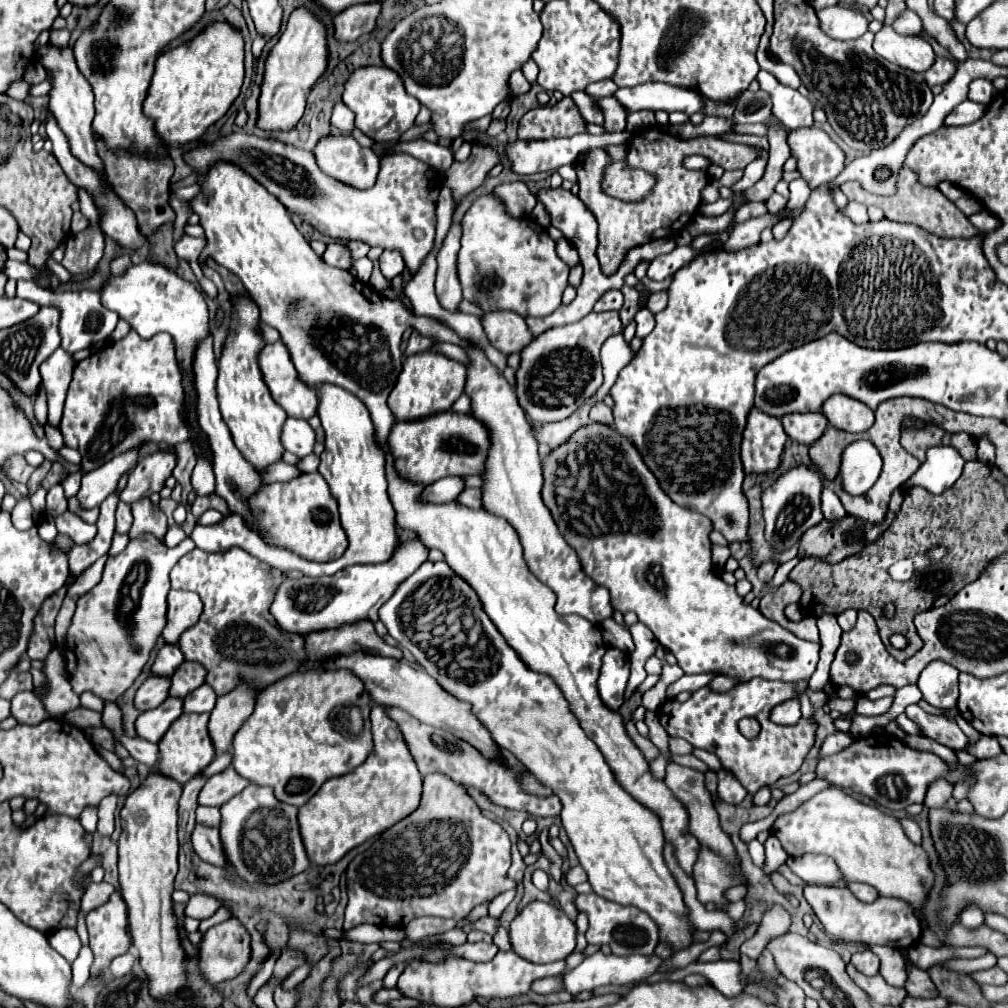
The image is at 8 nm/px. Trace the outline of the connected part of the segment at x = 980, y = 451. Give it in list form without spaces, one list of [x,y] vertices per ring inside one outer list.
[[[981,438],[979,442],[977,442],[977,460],[979,462],[983,462],[983,464],[993,464],[993,460],[995,460],[995,454],[993,454],[993,444],[989,442],[989,440],[985,440],[985,438]]]

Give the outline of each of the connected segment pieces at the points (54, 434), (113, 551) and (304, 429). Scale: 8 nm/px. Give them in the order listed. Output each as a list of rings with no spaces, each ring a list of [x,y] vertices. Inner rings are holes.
[[[49,424],[45,426],[45,437],[49,440],[49,444],[51,444],[55,450],[65,448],[65,442],[61,440],[61,432],[59,432],[59,430],[55,430],[55,428],[51,428]]]
[[[115,532],[108,555],[111,557],[122,552],[126,548],[129,540],[128,534],[119,534]]]
[[[287,418],[285,428],[281,432],[281,444],[287,452],[301,456],[307,456],[313,452],[315,446],[315,432],[305,420],[297,418]]]

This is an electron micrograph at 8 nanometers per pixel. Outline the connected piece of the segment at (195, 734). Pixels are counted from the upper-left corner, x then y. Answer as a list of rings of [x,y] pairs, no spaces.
[[[181,714],[159,740],[159,774],[173,778],[179,784],[189,782],[193,776],[201,774],[203,768],[215,758],[215,748],[207,734],[207,720],[209,714]]]

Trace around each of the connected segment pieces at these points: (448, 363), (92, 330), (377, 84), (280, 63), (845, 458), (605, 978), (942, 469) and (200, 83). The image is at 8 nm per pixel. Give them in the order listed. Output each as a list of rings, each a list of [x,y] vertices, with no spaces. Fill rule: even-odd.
[[[435,352],[413,354],[405,360],[397,384],[389,396],[389,408],[397,420],[413,422],[429,418],[437,412],[451,410],[453,402],[461,396],[465,386],[465,366]]]
[[[17,280],[17,297],[35,300],[41,306],[55,306],[61,310],[61,320],[59,320],[59,336],[61,336],[61,348],[69,354],[75,354],[83,348],[89,348],[97,342],[103,342],[111,336],[111,332],[117,326],[119,316],[107,308],[101,306],[99,302],[99,292],[53,292],[53,290],[43,290],[37,288],[35,282],[29,280]]]
[[[385,66],[357,68],[345,84],[343,102],[355,112],[355,126],[379,144],[397,142],[403,132],[415,126],[415,118],[421,108],[419,100],[405,92],[401,76],[397,76],[397,72]]]
[[[297,8],[287,22],[285,32],[279,42],[271,48],[265,60],[261,96],[259,96],[259,116],[257,128],[273,130],[293,130],[305,112],[305,98],[311,86],[327,68],[327,40],[325,26],[305,8]]]
[[[857,440],[841,454],[839,478],[841,486],[851,496],[865,496],[881,474],[881,456],[873,442]]]
[[[597,950],[577,968],[565,972],[565,992],[579,994],[583,990],[593,990],[595,986],[639,982],[651,976],[659,964],[659,956],[613,956],[611,952]]]
[[[935,446],[927,450],[925,462],[905,482],[905,486],[921,486],[931,494],[941,494],[961,476],[963,458],[951,446]]]
[[[217,22],[209,26],[205,32],[195,36],[191,42],[171,48],[163,52],[155,62],[155,74],[143,104],[145,116],[151,116],[155,122],[155,132],[163,146],[183,146],[189,142],[199,140],[205,130],[215,124],[233,104],[233,100],[239,96],[243,84],[243,38],[241,32],[235,30],[231,24]]]

